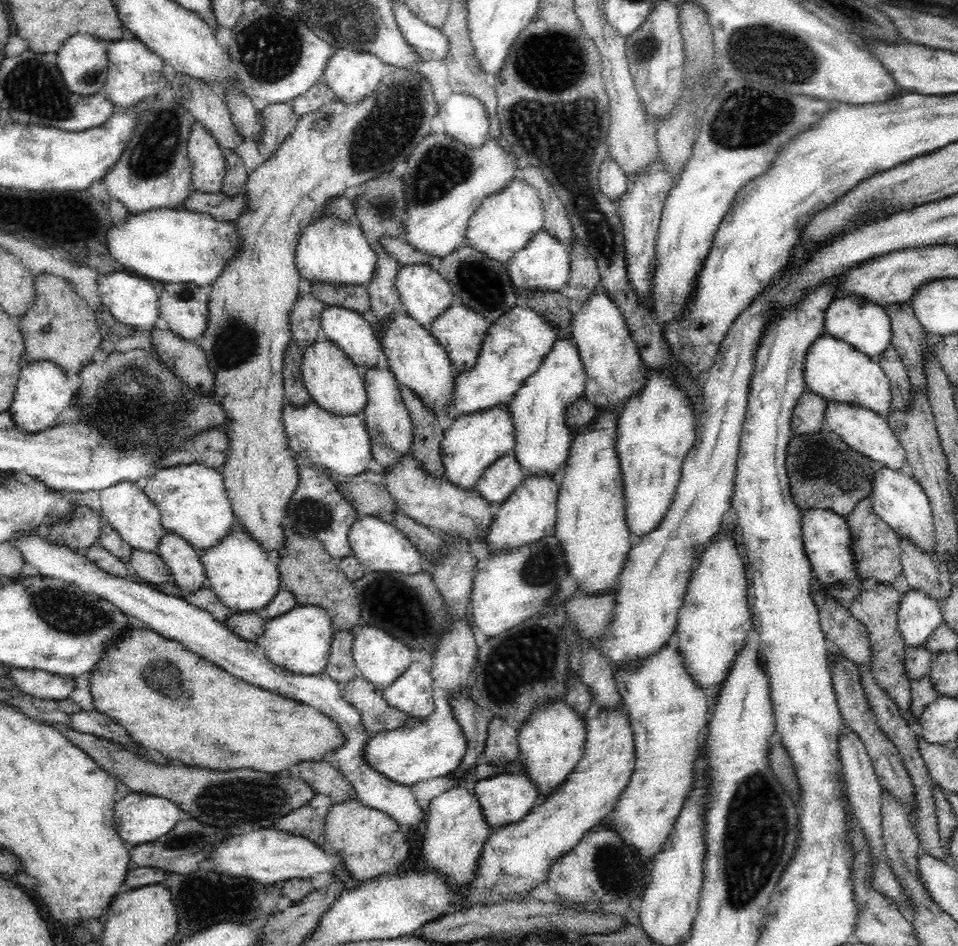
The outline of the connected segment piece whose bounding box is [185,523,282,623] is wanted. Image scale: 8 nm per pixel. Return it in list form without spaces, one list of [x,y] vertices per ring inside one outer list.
[[[235,523],[232,532],[221,541],[199,556],[205,570],[203,587],[185,596],[190,604],[210,611],[218,622],[224,623],[234,612],[262,612],[282,587],[275,557],[265,551],[242,525]]]

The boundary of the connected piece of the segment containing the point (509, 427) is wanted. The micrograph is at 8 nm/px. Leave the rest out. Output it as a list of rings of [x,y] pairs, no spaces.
[[[507,404],[490,408],[486,412],[474,412],[472,415],[462,415],[460,418],[447,423],[445,434],[441,440],[441,468],[448,482],[474,491],[480,475],[493,462],[506,454],[512,453],[516,446],[516,433],[512,415]]]

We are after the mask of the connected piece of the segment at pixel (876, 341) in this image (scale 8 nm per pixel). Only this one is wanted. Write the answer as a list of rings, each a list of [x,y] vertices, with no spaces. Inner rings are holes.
[[[841,297],[828,306],[824,319],[824,334],[844,341],[858,352],[878,358],[892,342],[892,322],[888,318],[887,306],[878,302],[864,301],[862,297]]]

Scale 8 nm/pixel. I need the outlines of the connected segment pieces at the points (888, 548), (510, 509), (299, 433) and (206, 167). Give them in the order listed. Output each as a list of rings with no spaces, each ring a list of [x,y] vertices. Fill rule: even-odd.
[[[867,496],[856,504],[852,512],[846,516],[850,527],[850,539],[853,541],[852,556],[856,563],[856,572],[862,575],[862,580],[876,578],[879,583],[891,585],[898,575],[903,573],[901,563],[901,547],[899,536],[888,526],[887,522],[880,520],[874,512],[872,497]]]
[[[527,475],[501,503],[488,526],[485,540],[492,552],[508,552],[534,544],[554,531],[557,521],[557,500],[560,487],[552,475]]]
[[[286,402],[281,412],[281,422],[284,423],[288,447],[300,462],[324,467],[337,480],[348,480],[348,476],[356,476],[374,468],[368,431],[364,420],[358,415],[338,416],[324,411],[314,402],[308,405],[292,405]]]
[[[198,121],[191,124],[187,151],[192,167],[193,190],[220,192],[227,167],[225,156],[218,141]]]

